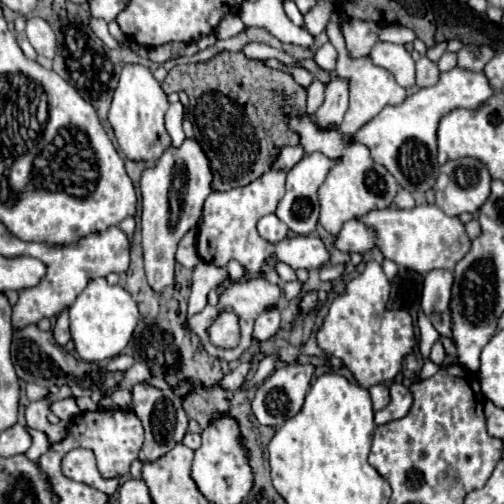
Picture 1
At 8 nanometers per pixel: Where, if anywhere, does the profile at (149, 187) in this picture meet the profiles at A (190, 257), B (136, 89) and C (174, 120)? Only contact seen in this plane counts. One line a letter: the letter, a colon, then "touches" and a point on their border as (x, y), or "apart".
A: touches (179, 242)
B: touches (161, 152)
C: touches (177, 146)

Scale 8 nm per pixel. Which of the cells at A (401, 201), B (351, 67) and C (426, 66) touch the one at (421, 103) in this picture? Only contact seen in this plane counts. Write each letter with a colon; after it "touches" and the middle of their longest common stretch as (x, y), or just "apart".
A: touches (407, 190)
B: touches (379, 112)
C: touches (430, 85)

